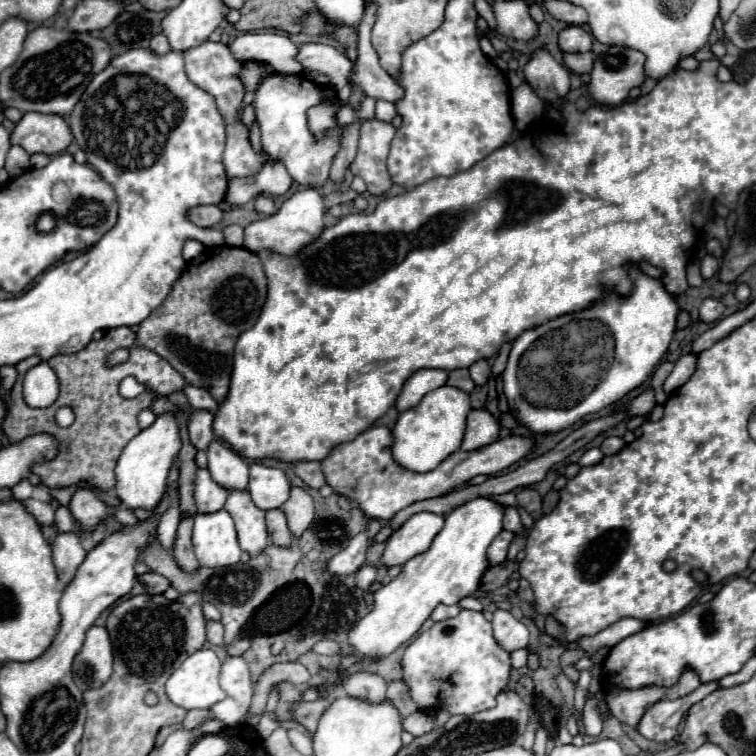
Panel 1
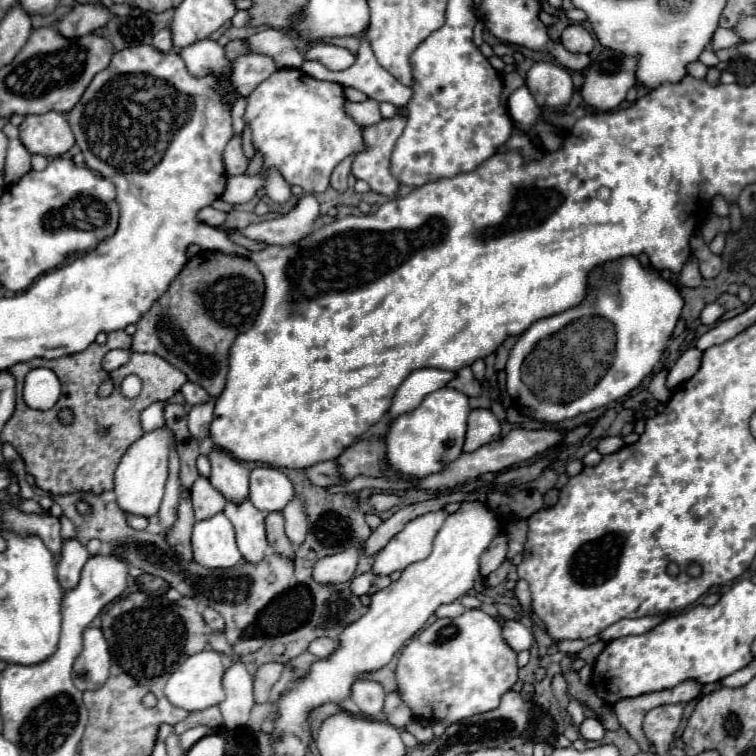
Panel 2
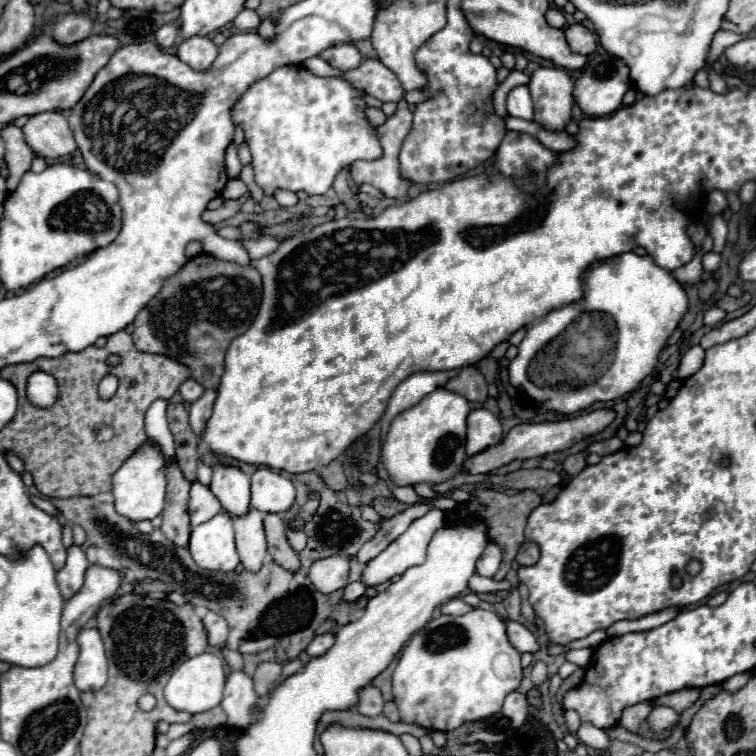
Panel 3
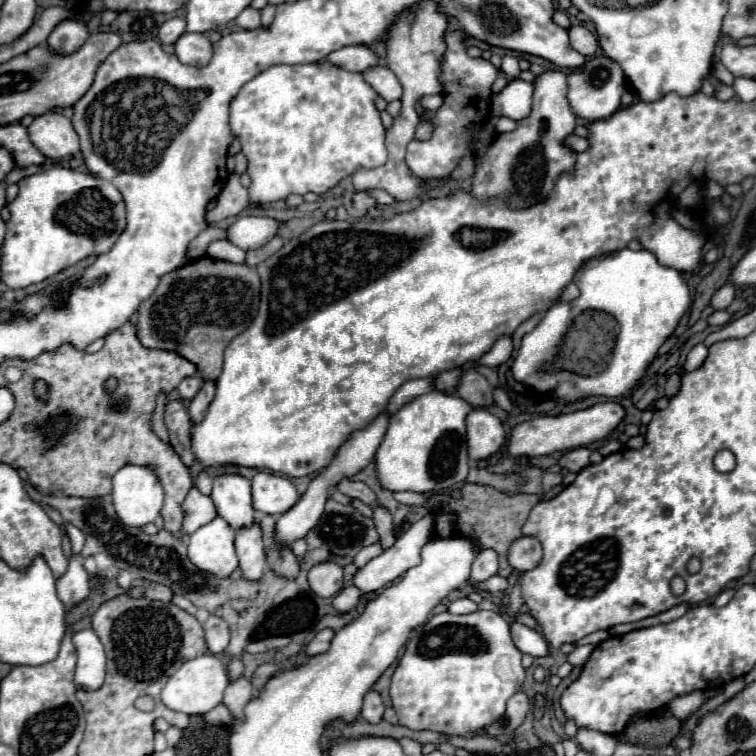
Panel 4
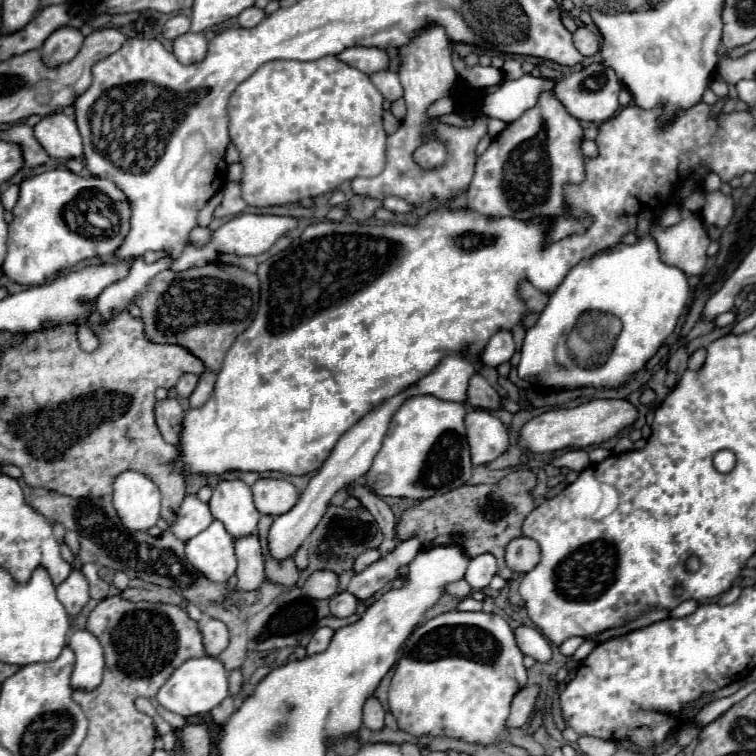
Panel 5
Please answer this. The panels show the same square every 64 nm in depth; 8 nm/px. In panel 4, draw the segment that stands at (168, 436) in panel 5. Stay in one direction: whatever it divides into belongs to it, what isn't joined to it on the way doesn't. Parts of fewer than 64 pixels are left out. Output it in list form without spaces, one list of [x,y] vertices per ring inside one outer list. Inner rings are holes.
[[[170,400],[166,404],[166,408],[164,408],[164,424],[168,428],[172,448],[178,452],[178,456],[182,458],[182,462],[186,466],[192,466],[194,464],[194,456],[190,452],[192,420],[190,420],[190,416],[184,410],[180,400]]]

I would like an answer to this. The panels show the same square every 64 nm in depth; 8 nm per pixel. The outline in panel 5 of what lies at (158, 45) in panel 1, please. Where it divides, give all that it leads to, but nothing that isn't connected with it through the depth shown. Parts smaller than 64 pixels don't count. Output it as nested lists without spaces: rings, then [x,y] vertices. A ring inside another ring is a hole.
[[[176,14],[176,16],[172,16],[172,18],[166,22],[166,26],[164,26],[164,36],[170,38],[170,40],[174,40],[174,38],[186,34],[188,30],[190,30],[190,18],[184,16],[184,14]]]

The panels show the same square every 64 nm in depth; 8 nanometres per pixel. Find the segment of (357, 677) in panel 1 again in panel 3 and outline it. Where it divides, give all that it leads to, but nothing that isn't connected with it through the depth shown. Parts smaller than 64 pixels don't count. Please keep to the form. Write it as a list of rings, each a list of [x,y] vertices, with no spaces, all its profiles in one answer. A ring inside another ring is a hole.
[[[372,684],[362,688],[360,690],[360,702],[358,702],[358,712],[364,714],[364,716],[378,716],[384,708],[384,700],[382,700],[382,694],[378,688],[374,688]]]

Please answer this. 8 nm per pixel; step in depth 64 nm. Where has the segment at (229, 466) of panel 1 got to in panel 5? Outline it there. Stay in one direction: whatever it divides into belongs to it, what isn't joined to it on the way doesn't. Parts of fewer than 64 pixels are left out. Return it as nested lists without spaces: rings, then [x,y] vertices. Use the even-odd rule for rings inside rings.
[[[220,482],[214,488],[208,506],[214,520],[220,520],[234,540],[246,538],[256,532],[260,512],[252,502],[252,490],[244,482]]]

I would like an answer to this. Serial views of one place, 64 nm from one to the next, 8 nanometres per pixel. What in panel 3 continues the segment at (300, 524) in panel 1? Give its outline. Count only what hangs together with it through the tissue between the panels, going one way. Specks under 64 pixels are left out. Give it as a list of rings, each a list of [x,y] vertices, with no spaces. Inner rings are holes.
[[[288,528],[288,542],[290,542],[290,546],[296,550],[296,552],[302,552],[304,548],[306,548],[306,532],[304,530],[298,530],[298,532],[292,532],[290,528]]]

